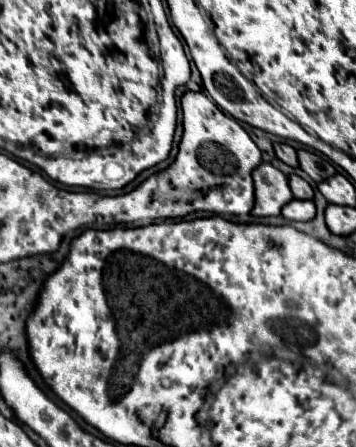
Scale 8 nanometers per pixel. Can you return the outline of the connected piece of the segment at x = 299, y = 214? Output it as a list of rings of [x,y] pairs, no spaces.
[[[292,200],[282,208],[282,216],[286,220],[296,220],[296,222],[308,222],[316,214],[316,206],[310,200]]]

